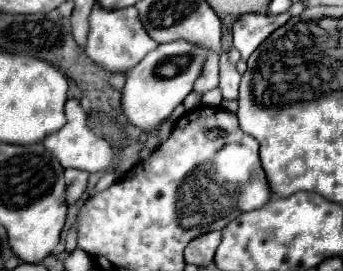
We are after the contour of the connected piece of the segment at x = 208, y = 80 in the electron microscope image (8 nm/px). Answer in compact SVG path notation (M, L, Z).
M211 53L211 55L207 57L207 63L205 63L205 67L203 67L201 77L195 81L193 91L205 95L207 91L211 91L211 89L217 87L217 81L219 81L219 55L217 55L217 53Z

